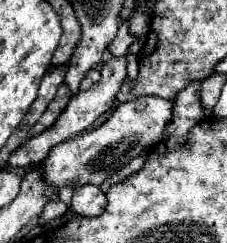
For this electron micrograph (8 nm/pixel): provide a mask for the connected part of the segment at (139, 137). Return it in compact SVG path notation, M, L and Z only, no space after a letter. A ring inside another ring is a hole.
M142 96L134 102L120 104L100 128L80 134L72 140L66 140L48 154L48 158L44 160L46 182L54 184L56 188L62 188L68 184L70 186L84 186L84 184L100 186L118 168L122 168L132 158L140 156L142 150L160 142L166 126L172 120L172 104L174 100L164 100L164 98L154 98L154 96ZM126 140L128 140L128 146L122 146Z

